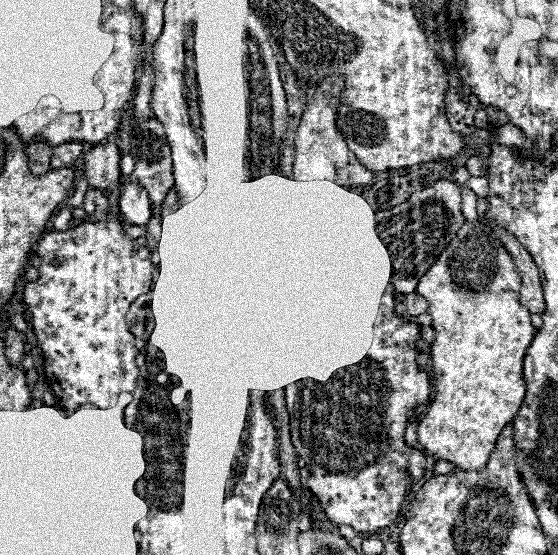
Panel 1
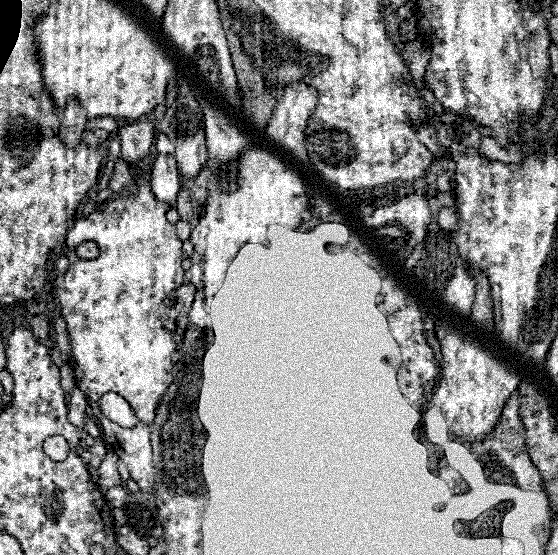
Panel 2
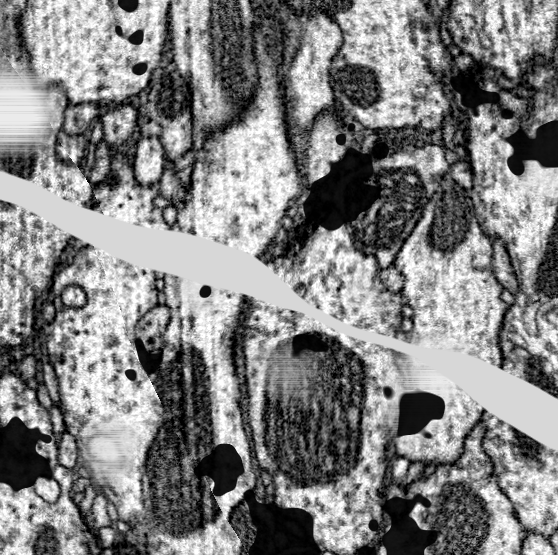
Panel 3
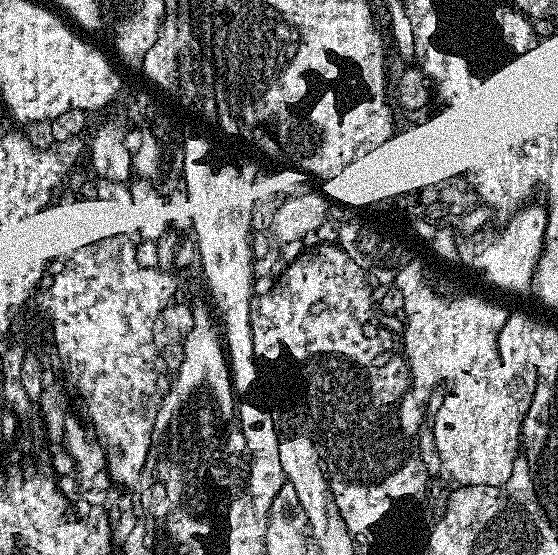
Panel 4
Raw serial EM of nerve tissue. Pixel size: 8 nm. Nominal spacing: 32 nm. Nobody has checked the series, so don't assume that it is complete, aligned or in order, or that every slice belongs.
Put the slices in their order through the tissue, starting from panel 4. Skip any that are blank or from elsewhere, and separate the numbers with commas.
4, 1, 2, 3

